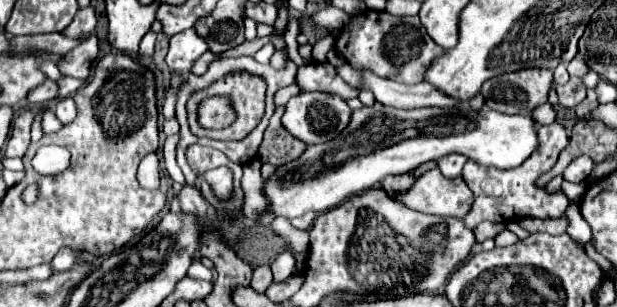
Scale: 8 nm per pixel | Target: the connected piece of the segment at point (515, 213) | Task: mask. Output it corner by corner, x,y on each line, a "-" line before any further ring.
553,122
549,126
539,126
537,128
537,138
539,138
539,146
537,150
517,168
511,170
499,170
499,168
487,168
477,164
475,160
467,160
465,168
463,168
463,178
469,184
469,188
473,190
475,202
471,212
463,218
463,222
469,228
475,228
479,222
489,220
489,222
511,222
513,218
519,220
523,216
537,216
537,218
557,218
565,212
565,208
569,206
569,198
563,192
557,194
547,194
543,188
535,186
535,180
551,170
557,162
559,152
567,146
569,138
565,128
559,122

